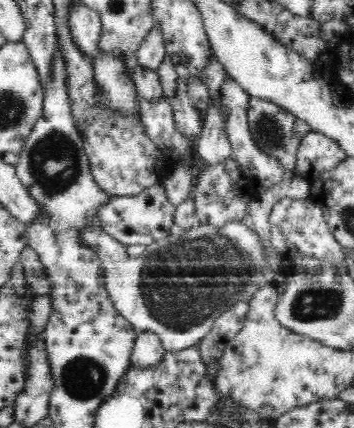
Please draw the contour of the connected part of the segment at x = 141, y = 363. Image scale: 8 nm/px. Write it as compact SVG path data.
M140 332L130 355L130 369L157 369L167 351L161 338L153 332Z

